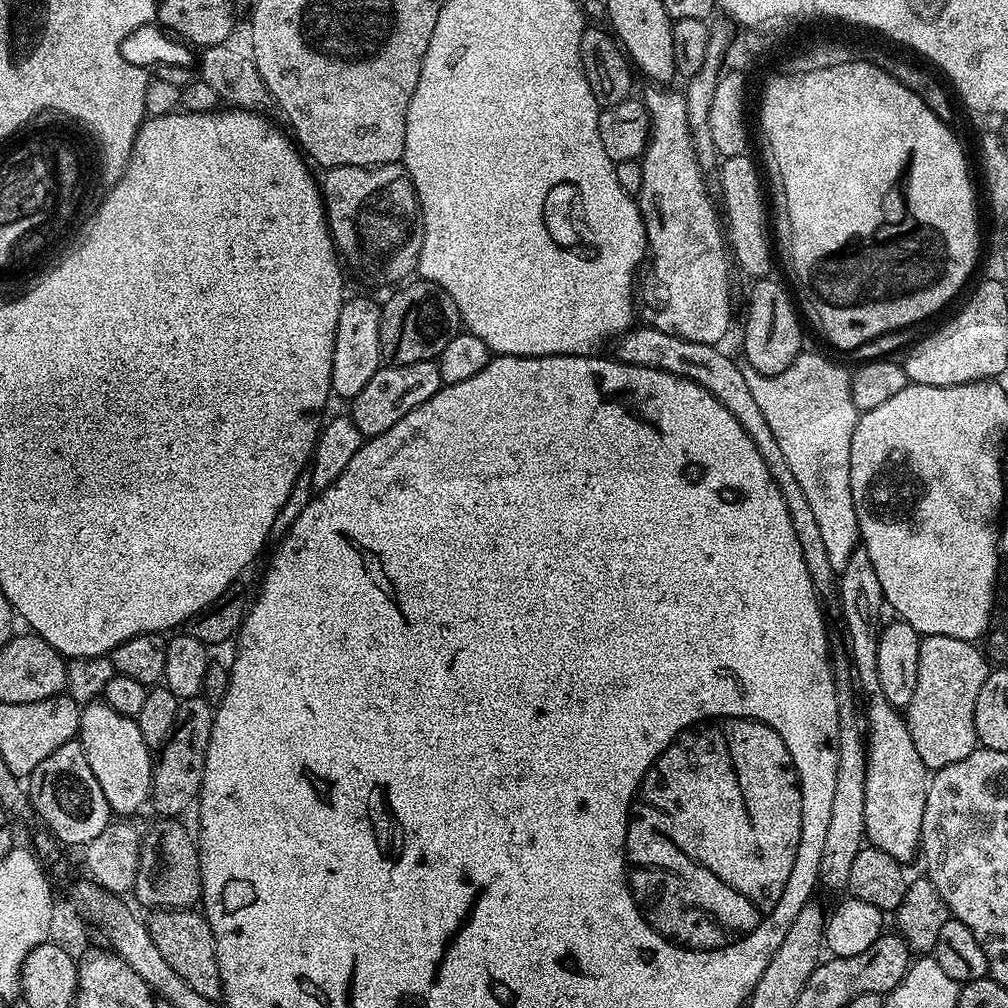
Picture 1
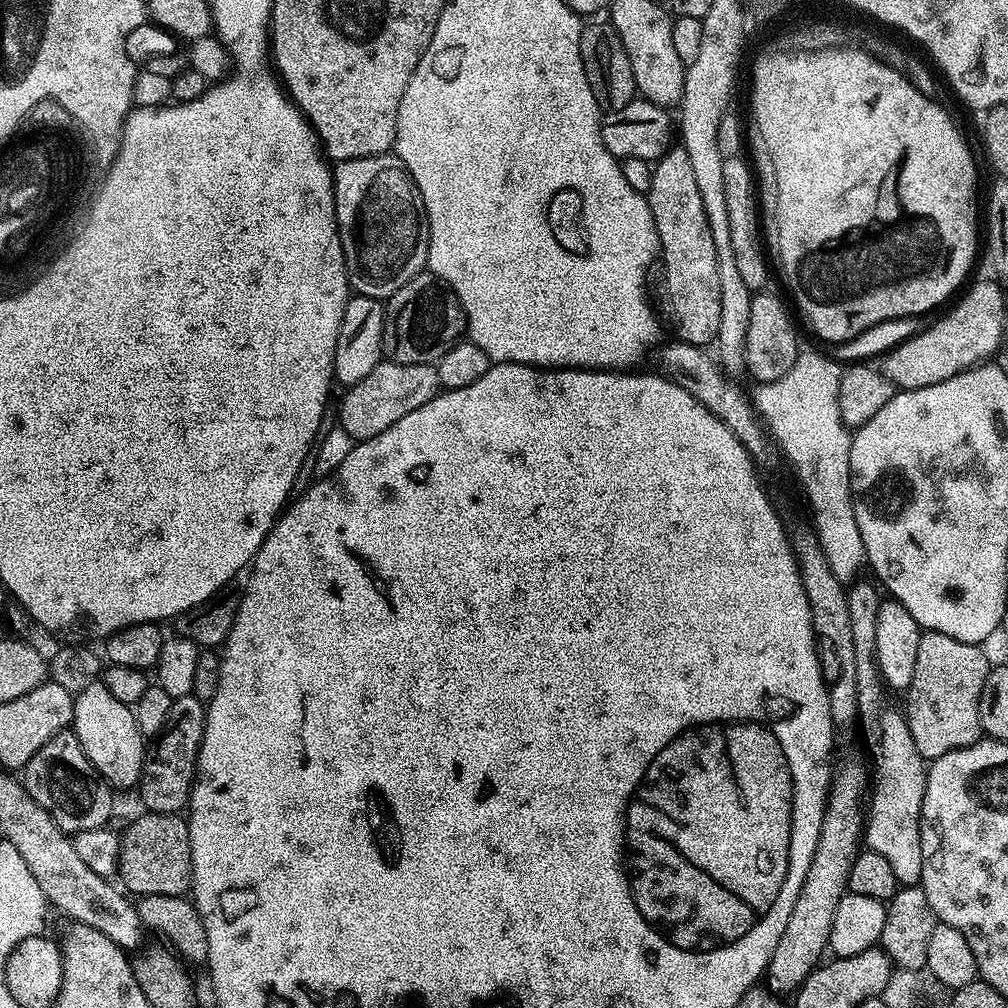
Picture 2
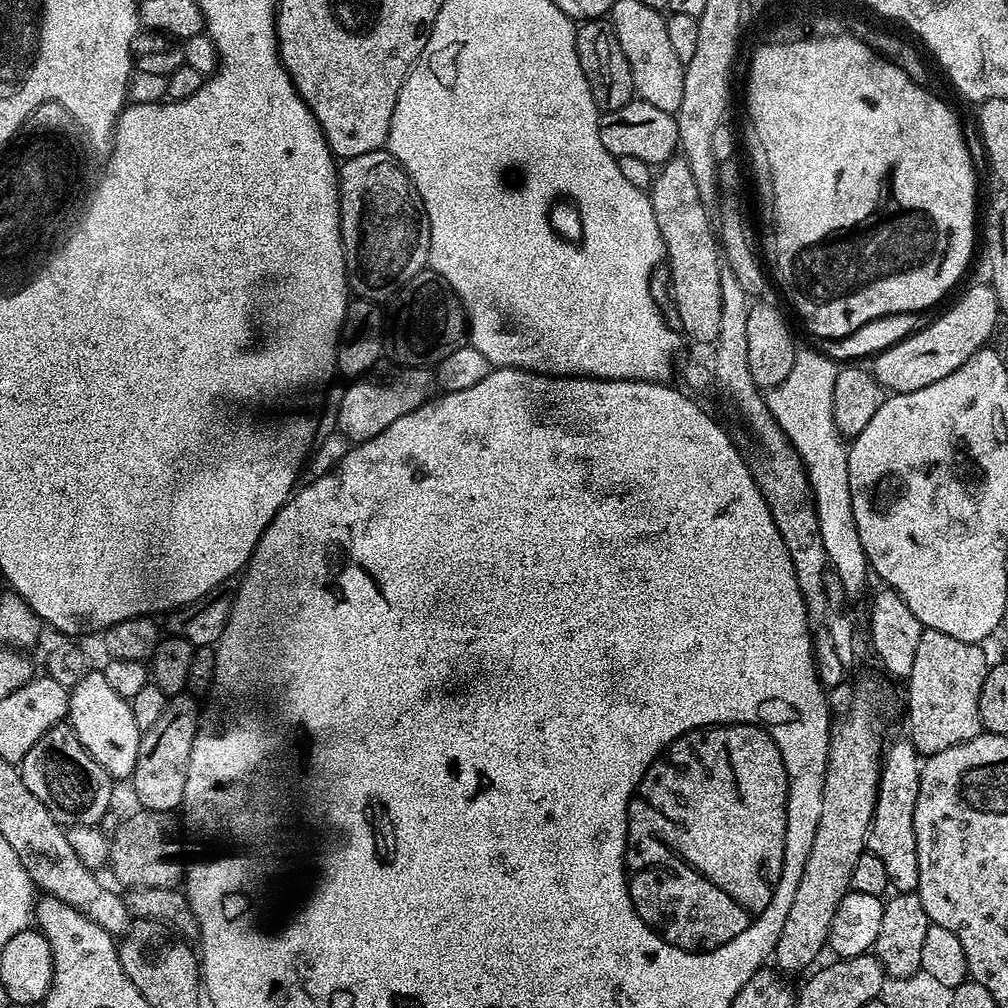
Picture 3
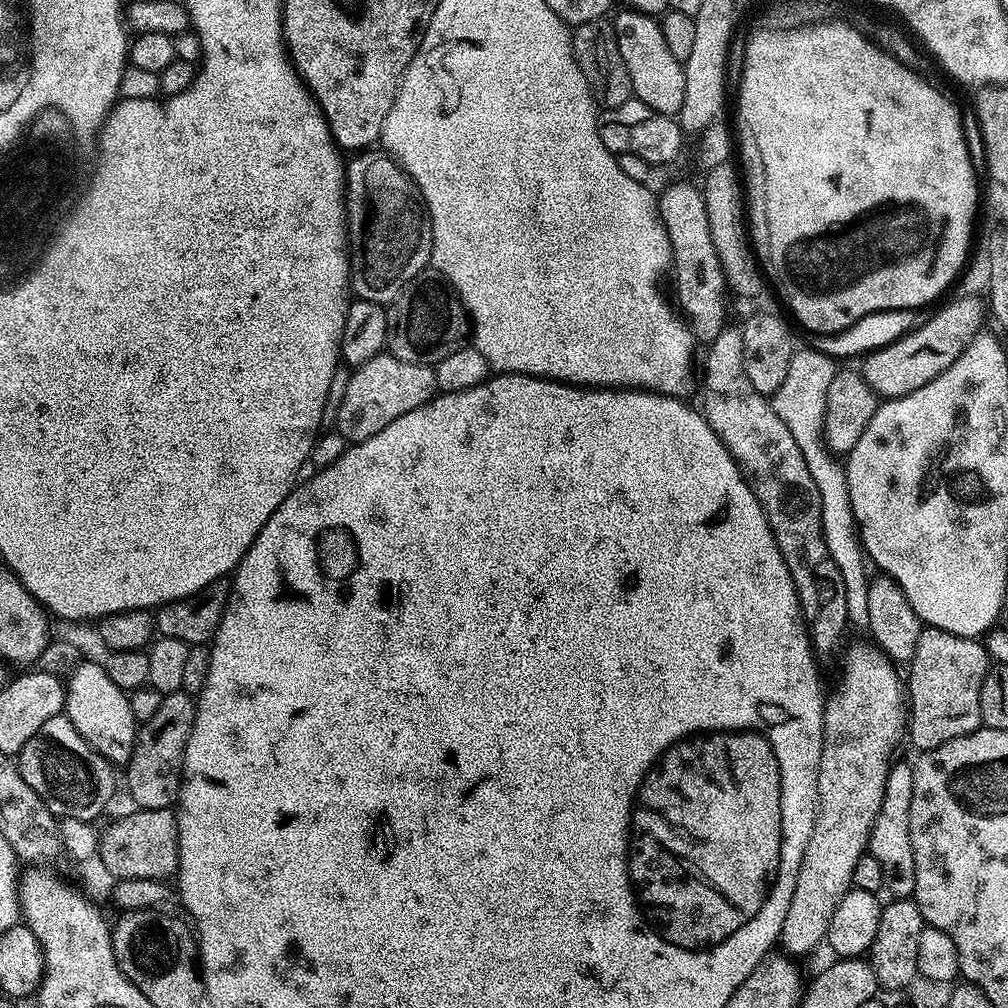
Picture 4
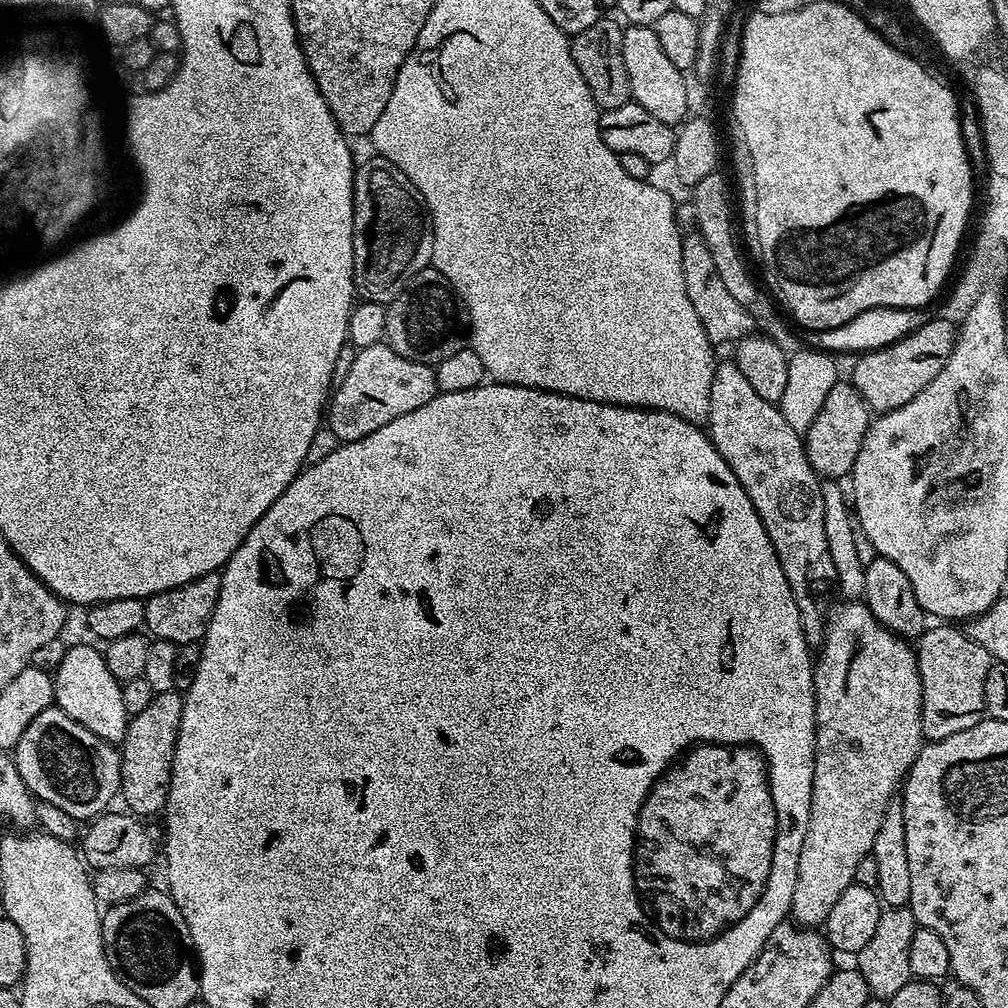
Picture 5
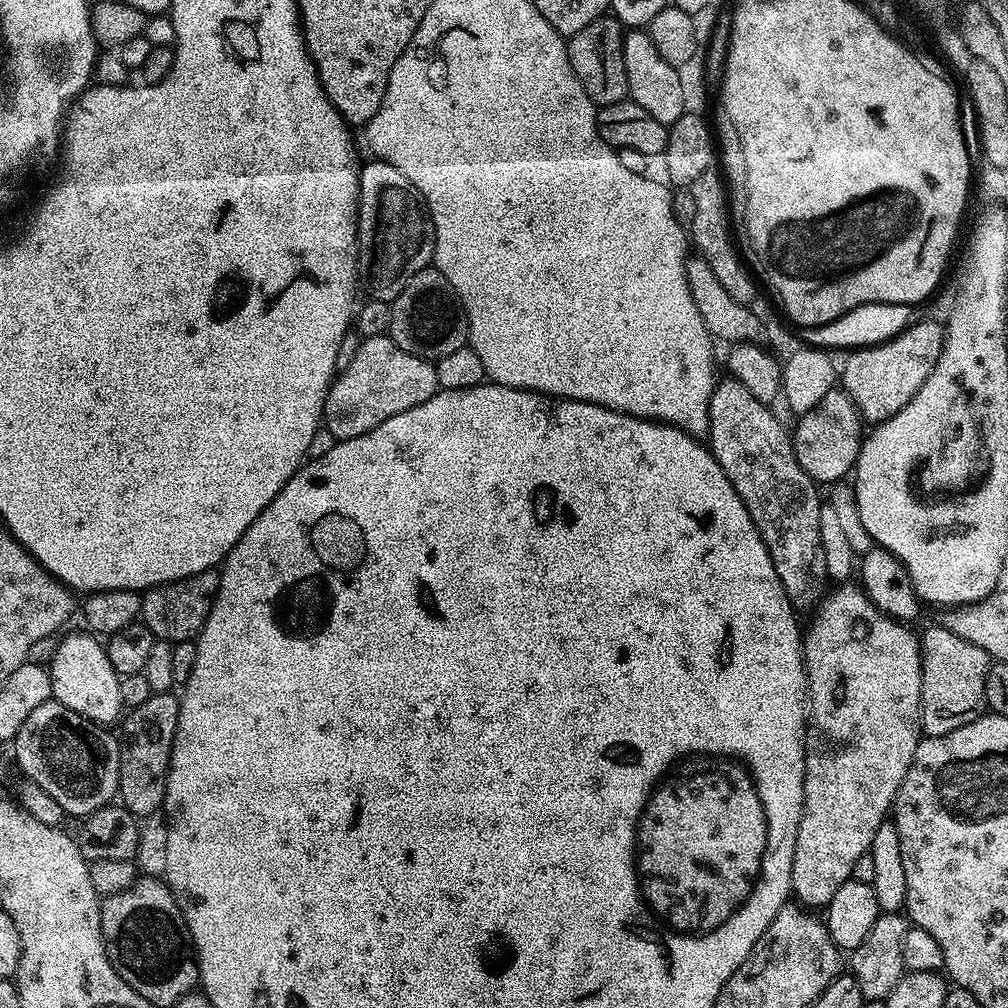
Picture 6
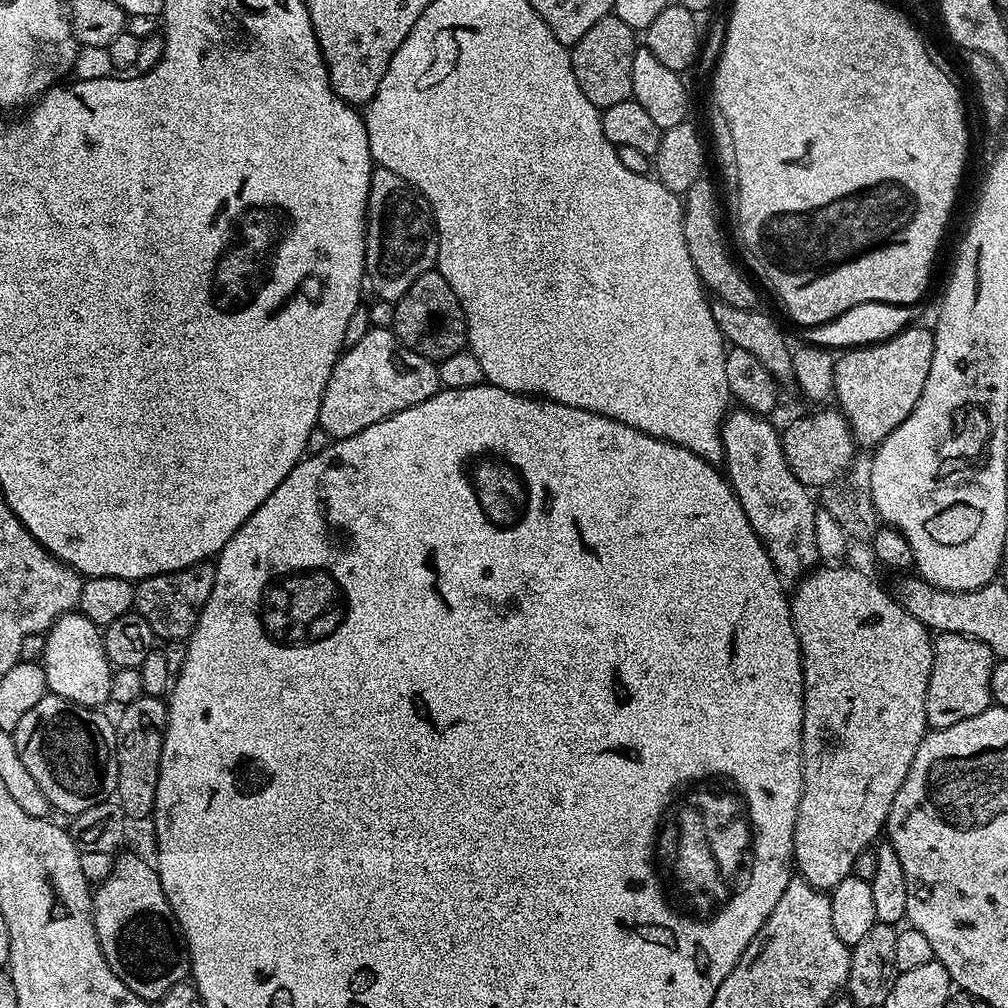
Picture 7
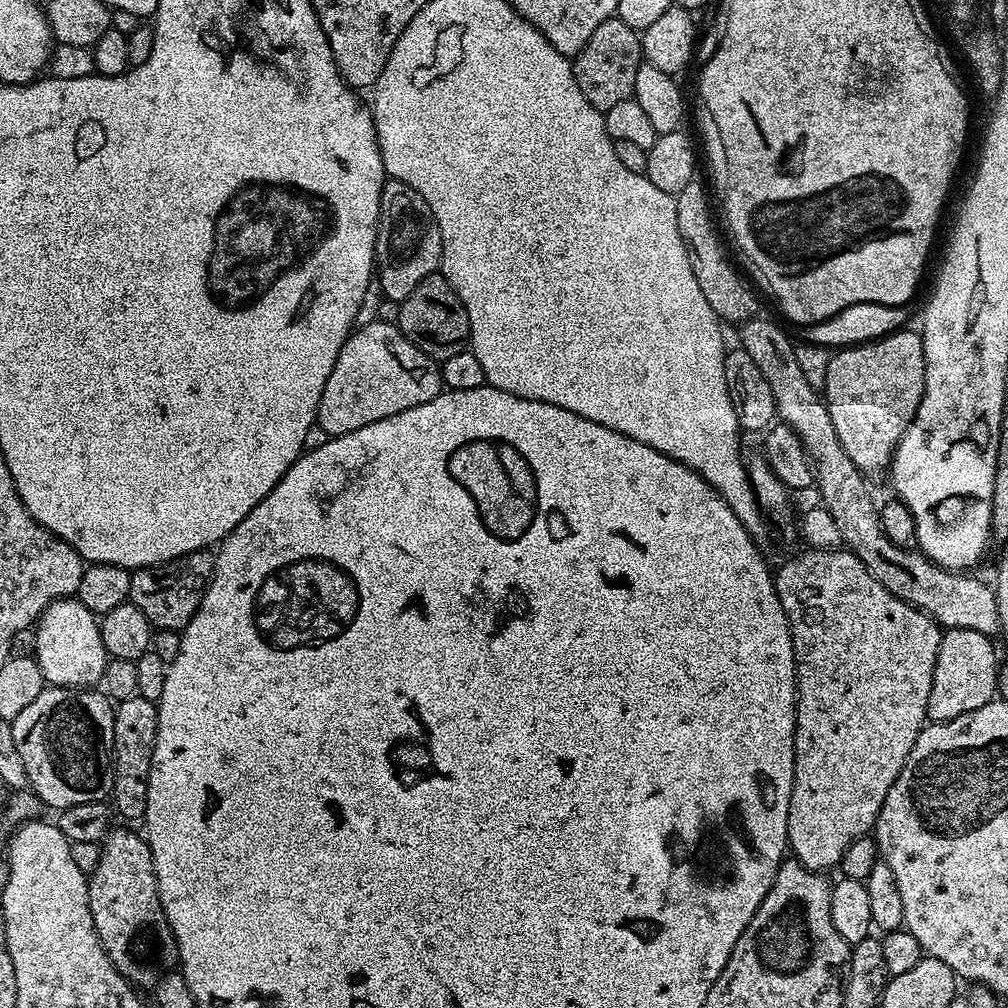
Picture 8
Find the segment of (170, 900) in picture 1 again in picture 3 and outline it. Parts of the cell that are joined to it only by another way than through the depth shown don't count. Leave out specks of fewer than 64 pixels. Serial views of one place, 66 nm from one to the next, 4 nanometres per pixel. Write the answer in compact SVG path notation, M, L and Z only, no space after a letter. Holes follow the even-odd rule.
M136 810L109 839L108 868L124 888L177 887L184 876L182 824L175 813Z

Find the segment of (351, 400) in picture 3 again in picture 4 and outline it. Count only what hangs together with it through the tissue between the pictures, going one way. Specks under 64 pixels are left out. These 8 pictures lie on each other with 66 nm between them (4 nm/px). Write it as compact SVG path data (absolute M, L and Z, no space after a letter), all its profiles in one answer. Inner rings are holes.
M381 354L370 358L370 362L359 365L356 372L344 384L344 393L340 396L340 405L336 408L335 431L345 441L355 442L374 438L378 430L390 426L394 418L418 410L426 401L437 395L436 373L427 364L402 362L397 356Z

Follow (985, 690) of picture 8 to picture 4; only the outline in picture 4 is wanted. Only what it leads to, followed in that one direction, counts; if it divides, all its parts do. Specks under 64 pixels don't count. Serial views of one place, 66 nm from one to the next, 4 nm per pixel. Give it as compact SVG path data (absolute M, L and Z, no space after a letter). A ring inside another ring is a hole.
M941 628L923 629L918 638L918 646L914 646L914 658L906 668L906 695L910 705L908 732L910 744L920 752L928 752L932 748L942 746L942 742L950 742L950 738L965 736L981 727L980 699L982 698L982 682L990 667L988 649L979 639L970 636L950 634Z

